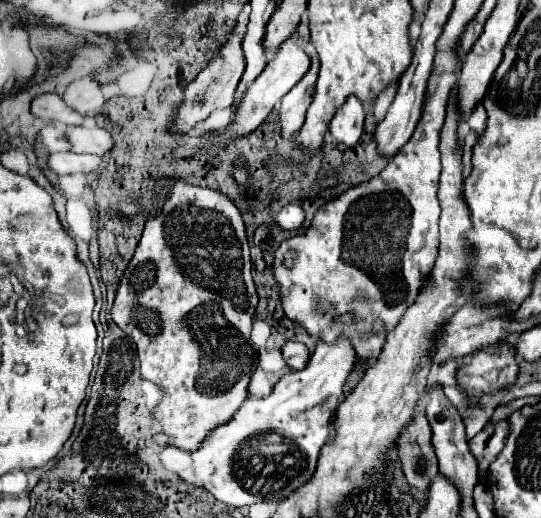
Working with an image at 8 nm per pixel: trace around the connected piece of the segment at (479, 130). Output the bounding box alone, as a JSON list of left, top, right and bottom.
[467,104,487,136]

